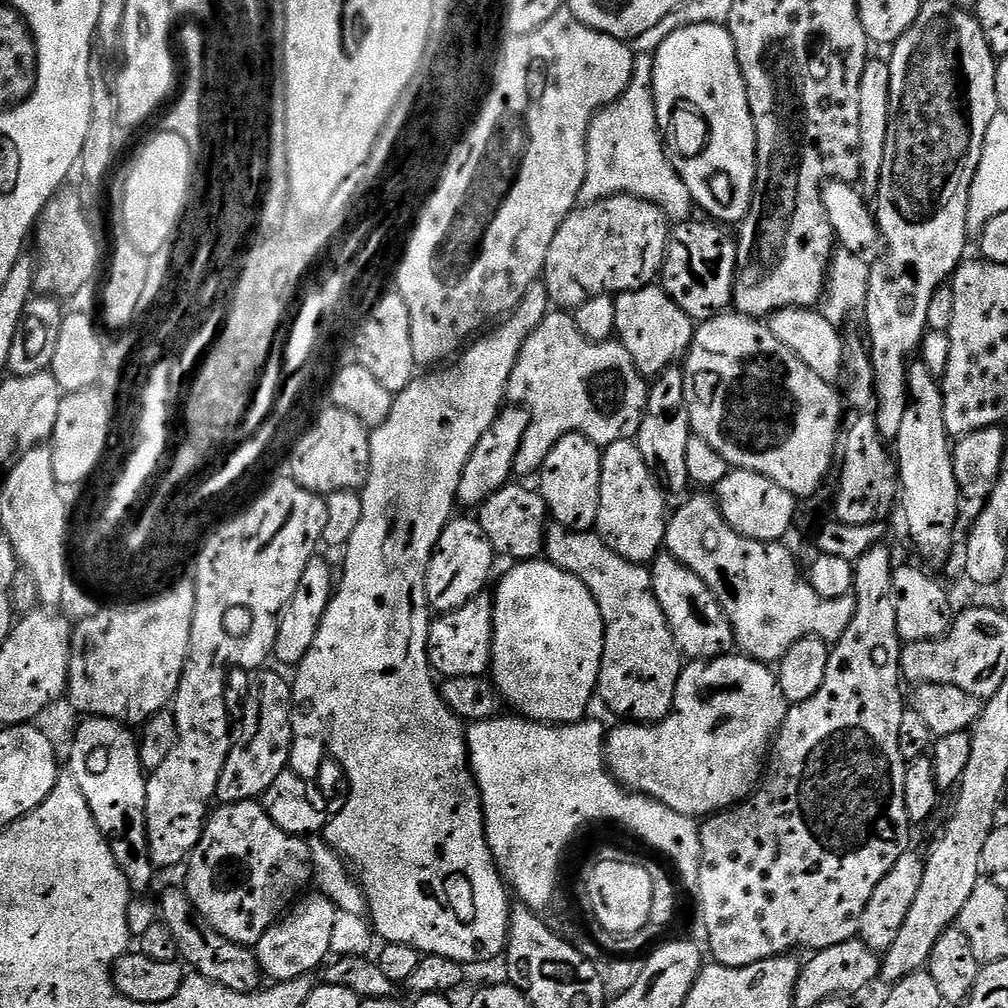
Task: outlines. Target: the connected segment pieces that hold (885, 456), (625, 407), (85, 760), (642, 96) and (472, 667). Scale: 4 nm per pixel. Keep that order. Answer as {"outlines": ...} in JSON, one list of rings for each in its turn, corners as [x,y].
{"outlines":[[[[875,415],[857,416],[860,417],[853,422],[849,432],[847,429],[846,439],[842,444],[844,466],[840,470],[840,490],[836,496],[839,523],[850,526],[876,524],[877,521],[886,519],[888,511],[897,507],[900,491],[900,473],[896,466],[896,458],[884,437],[880,435]]],[[[564,310],[549,311],[544,321],[526,338],[508,378],[507,399],[513,405],[523,406],[528,413],[526,434],[516,455],[515,475],[535,477],[546,462],[546,454],[550,454],[552,447],[567,432],[588,434],[595,424],[600,424],[598,440],[601,445],[632,440],[640,429],[649,387],[649,381],[640,375],[619,339],[590,341],[578,330],[575,315]]],[[[91,717],[85,719],[76,729],[75,738],[68,750],[70,756],[70,774],[78,782],[91,813],[94,814],[99,829],[113,843],[124,842],[127,848],[115,847],[115,861],[118,862],[119,870],[127,880],[128,888],[135,897],[143,897],[148,894],[152,886],[152,880],[156,875],[156,869],[152,865],[152,859],[148,852],[147,820],[145,818],[146,784],[147,775],[141,766],[139,743],[135,735],[125,725],[114,720]]],[[[637,55],[636,69],[632,75],[630,86],[621,96],[607,108],[601,108],[588,127],[588,166],[586,168],[586,182],[582,184],[580,200],[584,204],[596,204],[605,200],[607,196],[636,196],[639,200],[649,200],[657,204],[664,215],[672,222],[684,222],[694,212],[692,195],[686,190],[686,182],[674,170],[668,161],[668,153],[660,135],[658,118],[656,117],[656,103],[652,93],[652,56]]],[[[488,594],[475,596],[469,604],[453,612],[437,615],[428,626],[428,663],[433,673],[441,677],[482,676],[492,663],[492,601]]]]}

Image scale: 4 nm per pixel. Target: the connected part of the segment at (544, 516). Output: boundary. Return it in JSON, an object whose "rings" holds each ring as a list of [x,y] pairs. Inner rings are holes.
{"rings":[[[509,482],[499,488],[478,508],[478,519],[493,553],[509,556],[509,561],[523,562],[537,559],[544,551],[544,537],[550,524],[548,507],[539,491],[523,488],[520,482]]]}

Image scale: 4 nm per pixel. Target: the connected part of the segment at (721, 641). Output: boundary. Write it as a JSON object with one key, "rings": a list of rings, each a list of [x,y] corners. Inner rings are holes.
{"rings":[[[661,554],[651,561],[650,571],[652,589],[658,598],[658,606],[662,606],[662,614],[681,653],[689,661],[715,660],[718,656],[729,655],[733,651],[736,639],[728,615],[716,601],[716,595],[706,586],[706,582],[702,582],[702,578],[694,574],[694,570],[667,554]]]}

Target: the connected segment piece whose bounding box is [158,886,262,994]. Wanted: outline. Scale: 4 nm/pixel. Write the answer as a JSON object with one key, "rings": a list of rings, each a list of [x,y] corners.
{"rings":[[[174,886],[168,887],[158,899],[158,912],[161,921],[172,932],[175,944],[178,948],[179,957],[197,975],[213,981],[215,984],[226,986],[238,994],[261,991],[262,973],[260,964],[256,960],[256,953],[251,947],[239,944],[218,934],[213,928],[205,923],[198,914],[187,891]]]}

